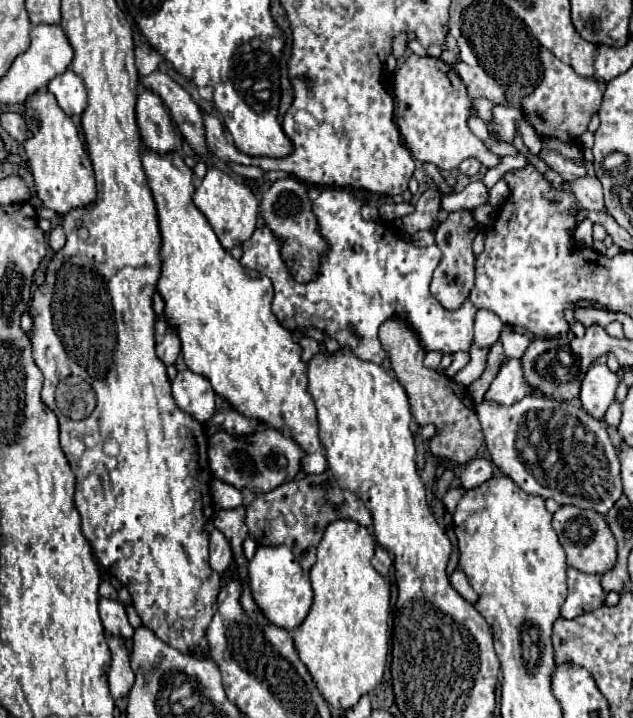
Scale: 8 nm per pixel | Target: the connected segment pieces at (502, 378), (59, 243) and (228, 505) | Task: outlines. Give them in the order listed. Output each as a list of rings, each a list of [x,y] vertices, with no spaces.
[[[508,359],[508,363],[502,365],[500,373],[492,381],[484,399],[500,405],[512,405],[524,395],[528,395],[528,385],[524,383],[520,359]]]
[[[58,225],[58,227],[54,227],[54,229],[50,231],[48,243],[50,243],[50,247],[52,247],[54,251],[60,251],[60,247],[64,247],[66,235],[64,235],[64,231],[62,231],[62,225]]]
[[[214,479],[212,485],[210,485],[210,495],[212,495],[214,505],[218,509],[236,509],[236,507],[242,507],[242,493],[236,487],[232,487],[232,485],[224,483],[224,481]]]

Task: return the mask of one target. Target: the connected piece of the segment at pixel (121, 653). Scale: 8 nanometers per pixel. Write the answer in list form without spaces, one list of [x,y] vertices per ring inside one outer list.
[[[108,637],[108,645],[112,651],[112,665],[108,671],[108,685],[114,699],[126,697],[130,687],[134,685],[134,671],[130,669],[130,657],[120,637]]]

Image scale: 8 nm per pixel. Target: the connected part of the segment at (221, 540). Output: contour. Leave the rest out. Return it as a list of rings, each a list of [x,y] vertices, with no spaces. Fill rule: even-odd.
[[[212,531],[210,533],[210,567],[222,575],[232,567],[232,563],[234,559],[232,559],[232,551],[226,537],[220,531]]]

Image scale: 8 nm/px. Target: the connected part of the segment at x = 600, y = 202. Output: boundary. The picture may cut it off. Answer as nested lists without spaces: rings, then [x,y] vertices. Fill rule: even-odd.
[[[580,177],[570,185],[572,193],[576,195],[580,209],[586,211],[604,211],[604,195],[602,185],[596,177]]]

